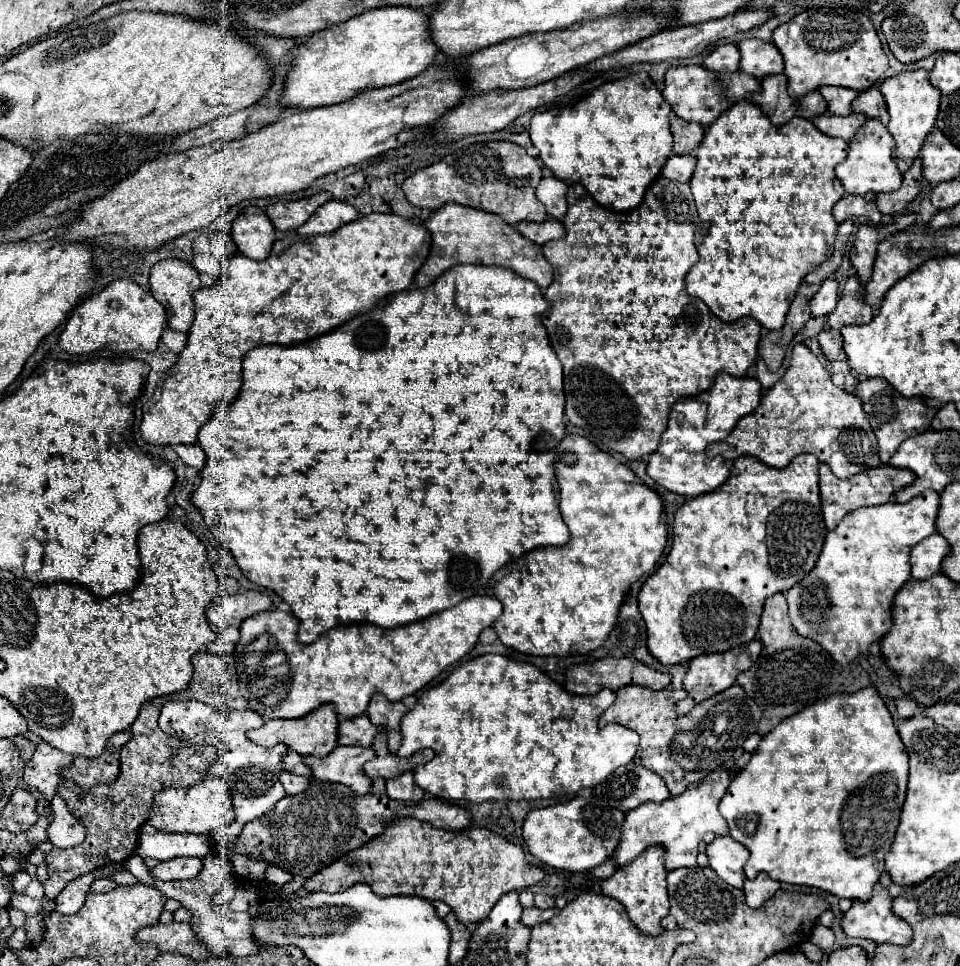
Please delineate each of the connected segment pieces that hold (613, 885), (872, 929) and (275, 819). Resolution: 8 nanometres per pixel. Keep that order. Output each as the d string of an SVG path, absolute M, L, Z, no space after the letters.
M651 847L637 855L635 861L617 869L611 877L601 883L601 893L607 897L615 897L615 901L623 903L631 923L645 935L659 935L661 919L669 915L669 901L667 901L667 869L665 869L665 851L661 847Z
M879 883L875 885L873 897L867 903L853 903L851 909L843 915L841 927L849 937L863 937L877 945L893 943L907 945L911 943L911 927L891 913L889 891Z
M373 779L367 797L355 795L341 783L313 781L305 791L279 799L277 807L267 811L267 815L245 823L241 835L235 839L233 851L239 855L253 855L257 859L261 857L269 865L277 865L291 875L307 879L341 855L361 847L361 843L381 835L385 825L393 819L405 817L415 817L447 831L463 831L471 825L471 815L465 809L435 797L423 799L421 803L399 803L389 799L383 779Z

